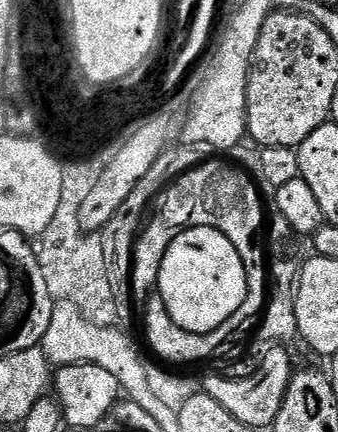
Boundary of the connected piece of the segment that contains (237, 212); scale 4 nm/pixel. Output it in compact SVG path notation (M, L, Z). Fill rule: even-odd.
M218 158L208 159L188 169L183 175L169 183L162 193L163 205L155 217L146 221L137 243L134 245L134 259L131 266L130 283L136 293L151 294L159 282L161 262L167 247L179 232L187 228L212 228L230 236L241 262L254 268L265 260L265 203L259 197L259 188L250 172L242 167L222 164Z

